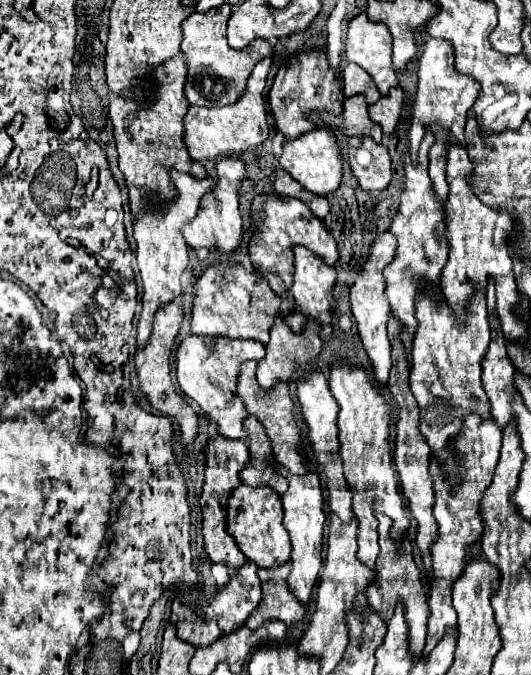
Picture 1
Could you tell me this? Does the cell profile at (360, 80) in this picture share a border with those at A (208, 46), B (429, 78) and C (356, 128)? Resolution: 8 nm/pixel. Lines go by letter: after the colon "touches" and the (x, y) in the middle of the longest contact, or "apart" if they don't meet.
A: apart
B: apart
C: touches (359, 94)

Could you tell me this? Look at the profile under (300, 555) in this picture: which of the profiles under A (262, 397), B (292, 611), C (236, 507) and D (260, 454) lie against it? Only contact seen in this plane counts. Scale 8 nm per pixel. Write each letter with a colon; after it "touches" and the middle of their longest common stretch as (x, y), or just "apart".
A: touches (291, 471)
B: touches (291, 589)
C: touches (285, 529)
D: touches (284, 479)

